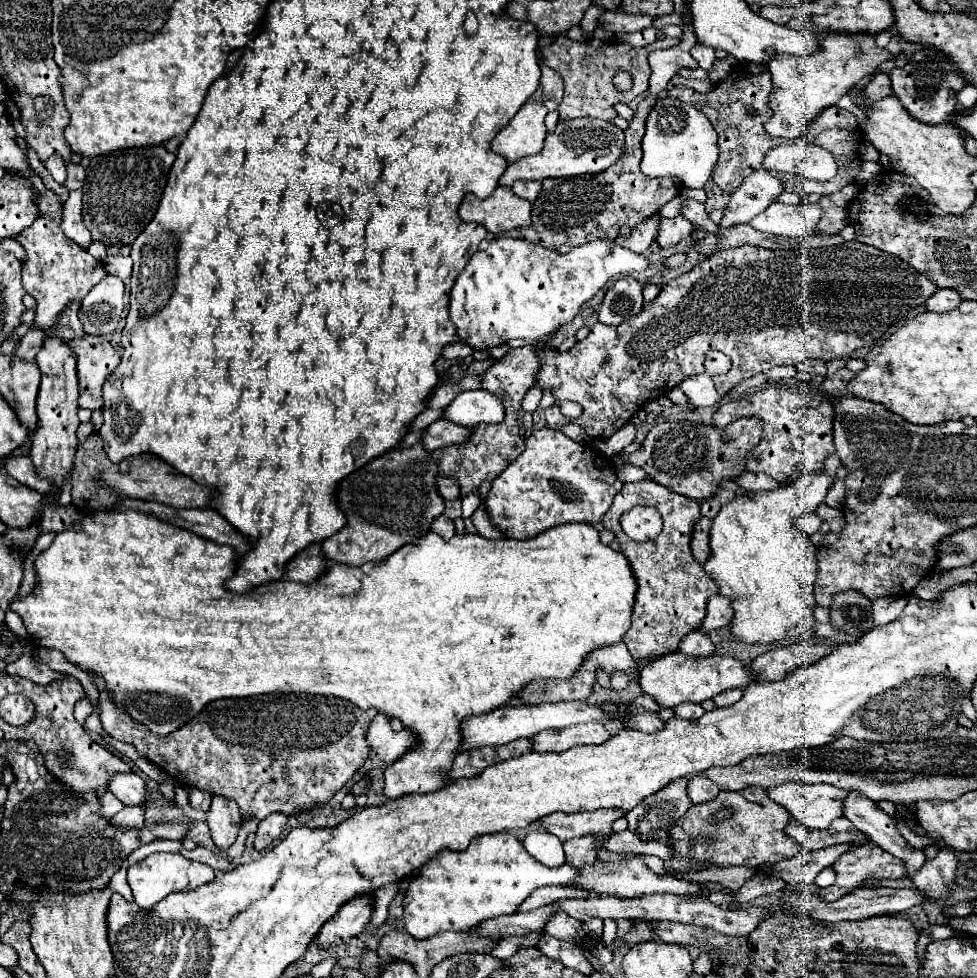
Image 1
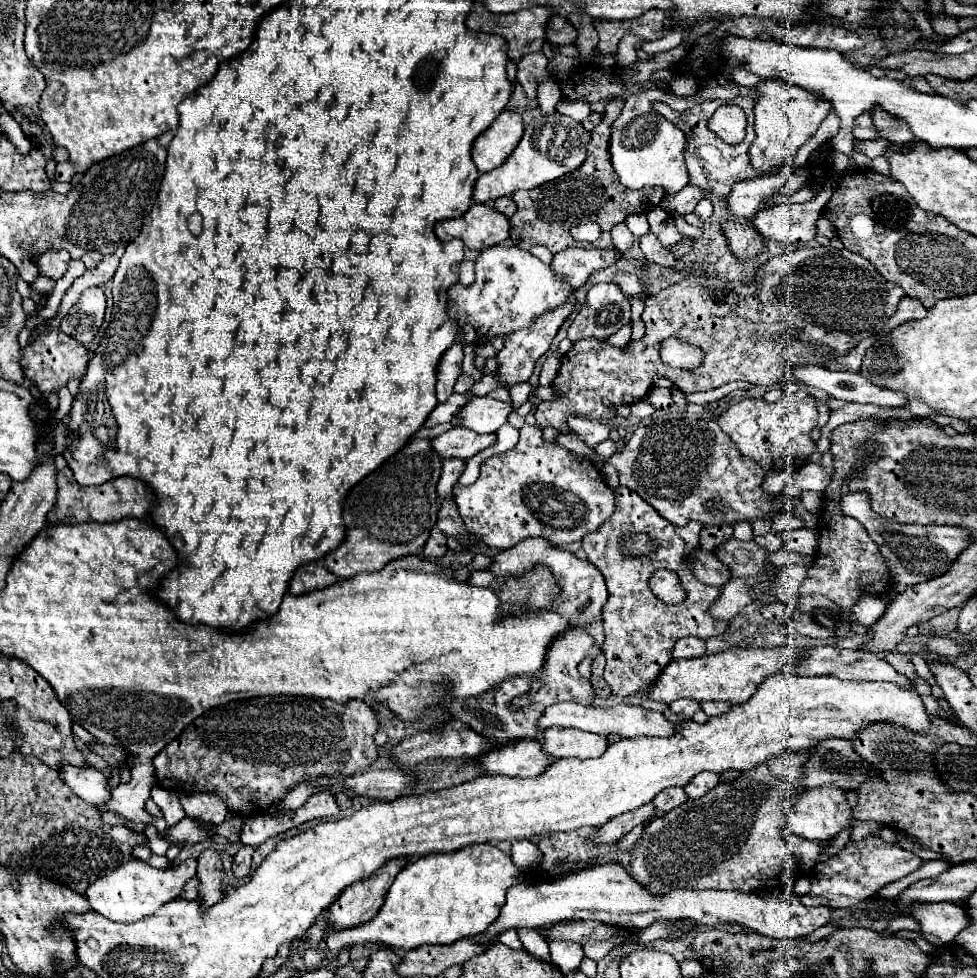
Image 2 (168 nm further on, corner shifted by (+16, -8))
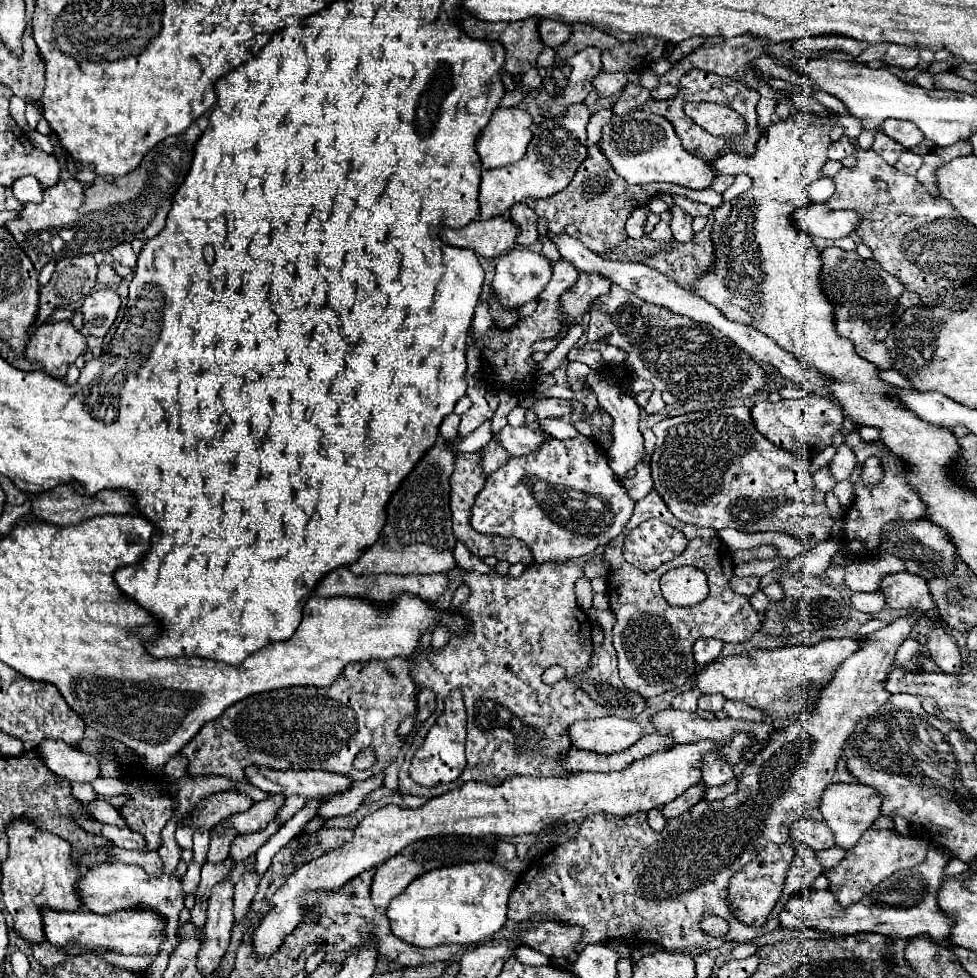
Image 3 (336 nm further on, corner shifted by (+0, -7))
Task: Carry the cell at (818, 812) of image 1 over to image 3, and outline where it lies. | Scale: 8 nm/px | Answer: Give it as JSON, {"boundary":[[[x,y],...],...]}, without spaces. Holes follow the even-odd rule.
{"boundary":[[[832,783],[832,785],[828,785],[826,791],[824,791],[824,797],[820,801],[820,811],[824,815],[824,823],[834,833],[836,847],[840,847],[844,851],[852,849],[858,843],[858,839],[862,837],[862,833],[880,815],[880,805],[882,805],[880,793],[876,793],[876,789],[872,789],[868,785],[858,785],[858,783],[856,785],[852,785],[852,783]]]}

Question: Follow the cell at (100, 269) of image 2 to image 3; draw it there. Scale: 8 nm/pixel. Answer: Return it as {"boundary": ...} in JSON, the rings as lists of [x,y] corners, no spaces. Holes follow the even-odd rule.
{"boundary":[[[124,243],[124,245],[118,245],[114,251],[110,251],[112,253],[112,257],[116,259],[116,263],[122,263],[122,265],[126,265],[126,267],[130,267],[130,269],[134,269],[136,267],[136,253],[132,251],[132,247],[128,245],[128,243]]]}

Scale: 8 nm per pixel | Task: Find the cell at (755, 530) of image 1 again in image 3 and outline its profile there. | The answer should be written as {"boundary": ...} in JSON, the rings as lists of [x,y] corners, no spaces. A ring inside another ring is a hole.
{"boundary":[[[840,445],[834,459],[828,463],[830,475],[836,479],[836,483],[846,481],[854,467],[856,467],[856,457],[854,457],[854,453],[852,453],[852,449],[848,445]]]}

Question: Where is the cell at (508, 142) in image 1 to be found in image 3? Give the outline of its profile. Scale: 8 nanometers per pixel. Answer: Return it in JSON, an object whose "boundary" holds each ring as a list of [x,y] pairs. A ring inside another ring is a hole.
{"boundary":[[[498,109],[476,143],[484,169],[506,167],[520,161],[532,139],[532,115],[526,109]]]}

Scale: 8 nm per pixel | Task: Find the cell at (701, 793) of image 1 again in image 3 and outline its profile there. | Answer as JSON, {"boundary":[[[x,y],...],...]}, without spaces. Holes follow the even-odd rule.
{"boundary":[[[706,755],[704,757],[704,767],[702,767],[702,777],[704,777],[704,785],[720,787],[720,785],[726,785],[734,779],[734,771],[732,771],[730,765],[720,761],[718,757]]]}

